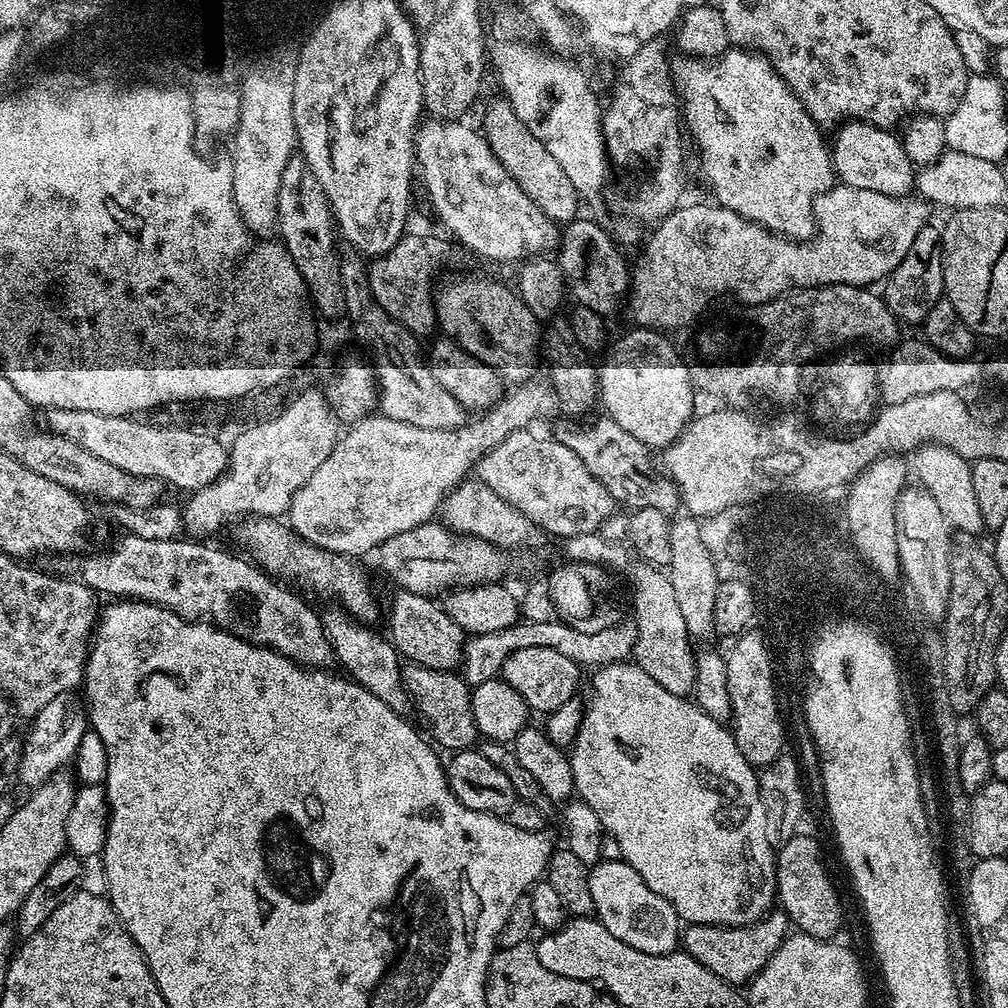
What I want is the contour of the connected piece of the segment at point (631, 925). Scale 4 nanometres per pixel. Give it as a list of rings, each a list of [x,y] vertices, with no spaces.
[[[601,859],[588,871],[587,889],[594,902],[594,914],[614,938],[646,954],[666,954],[677,951],[682,934],[682,921],[673,904],[655,894],[643,882],[642,876],[623,859]]]

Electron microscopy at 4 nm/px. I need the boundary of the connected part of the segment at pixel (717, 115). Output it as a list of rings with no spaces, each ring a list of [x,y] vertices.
[[[728,50],[724,55],[711,62],[703,59],[677,58],[671,61],[672,84],[676,95],[679,97],[679,107],[682,109],[682,120],[687,131],[692,131],[692,140],[700,151],[700,172],[712,191],[711,199],[717,205],[736,211],[742,218],[752,220],[762,227],[781,237],[787,237],[791,241],[811,241],[815,230],[815,214],[812,212],[815,199],[831,188],[834,184],[834,173],[832,170],[832,157],[829,145],[824,144],[820,137],[821,129],[810,118],[810,114],[802,106],[802,102],[788,88],[787,82],[774,71],[769,60],[752,50]]]

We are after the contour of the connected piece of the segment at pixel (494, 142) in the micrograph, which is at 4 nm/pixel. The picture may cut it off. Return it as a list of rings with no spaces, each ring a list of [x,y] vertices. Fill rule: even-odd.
[[[492,104],[484,112],[483,139],[492,147],[496,160],[505,168],[517,187],[528,195],[532,203],[553,222],[569,222],[577,218],[576,196],[578,189],[566,178],[566,170],[554,162],[554,154],[530,134],[530,130],[514,114],[511,104]]]

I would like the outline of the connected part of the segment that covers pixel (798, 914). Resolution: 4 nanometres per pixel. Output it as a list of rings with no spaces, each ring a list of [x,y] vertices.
[[[795,834],[776,852],[776,895],[779,907],[805,936],[832,940],[840,928],[840,896],[824,869],[820,844],[812,836]]]

